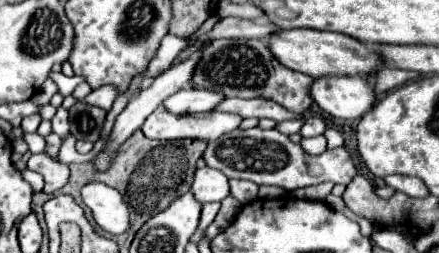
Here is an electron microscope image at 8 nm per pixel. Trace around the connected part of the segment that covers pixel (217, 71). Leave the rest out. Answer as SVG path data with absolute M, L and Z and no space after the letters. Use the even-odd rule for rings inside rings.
M216 39L202 55L202 63L198 63L198 71L194 71L192 79L194 87L210 87L214 91L222 91L226 97L264 97L274 99L290 111L306 113L312 105L310 85L312 77L292 71L278 63L278 59L270 53L266 41L260 39Z

